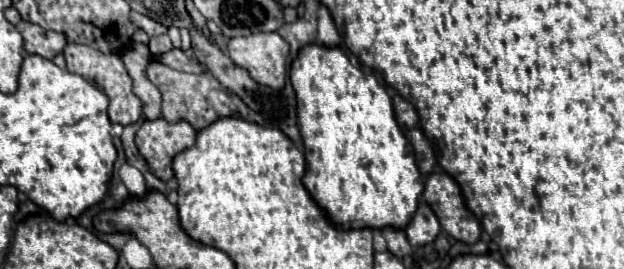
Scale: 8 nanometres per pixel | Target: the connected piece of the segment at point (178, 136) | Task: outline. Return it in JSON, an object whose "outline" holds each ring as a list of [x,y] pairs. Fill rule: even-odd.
{"outline":[[[164,118],[146,120],[136,132],[136,146],[154,176],[168,182],[174,178],[172,158],[194,146],[196,130],[188,122],[168,124]]]}

